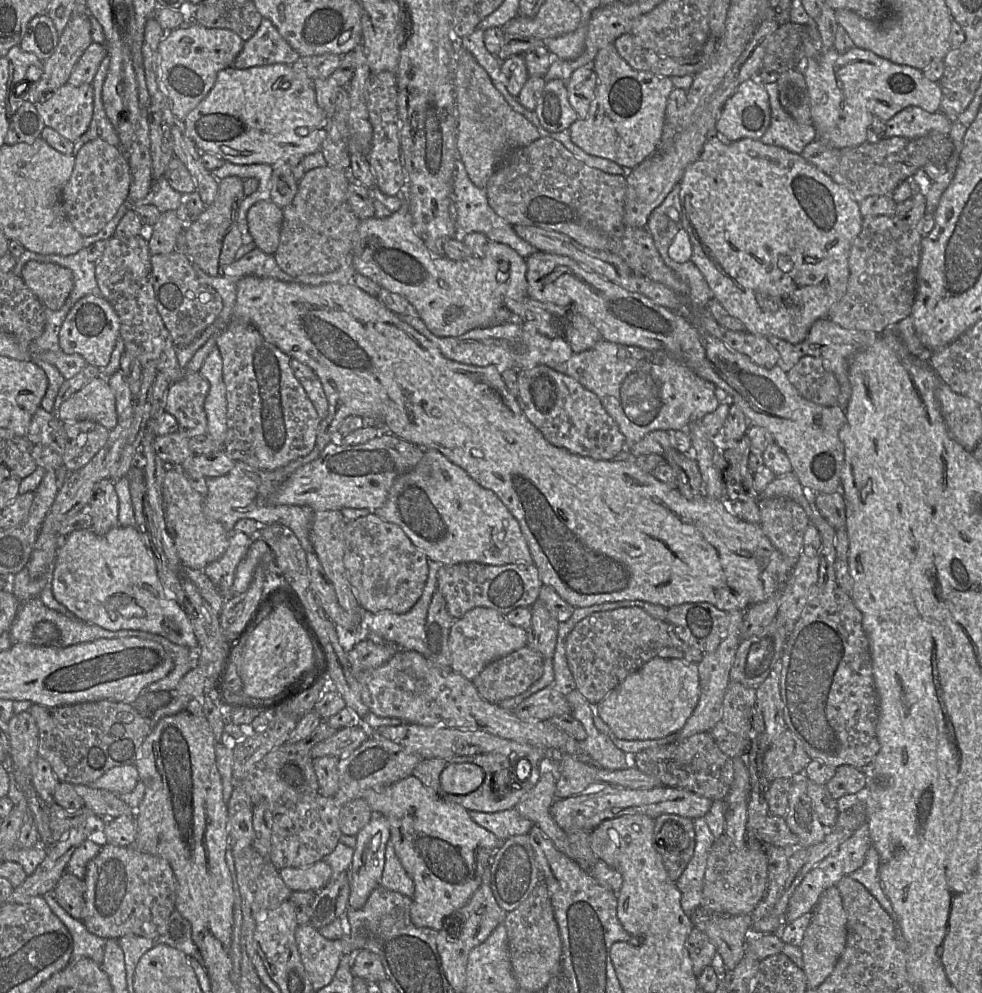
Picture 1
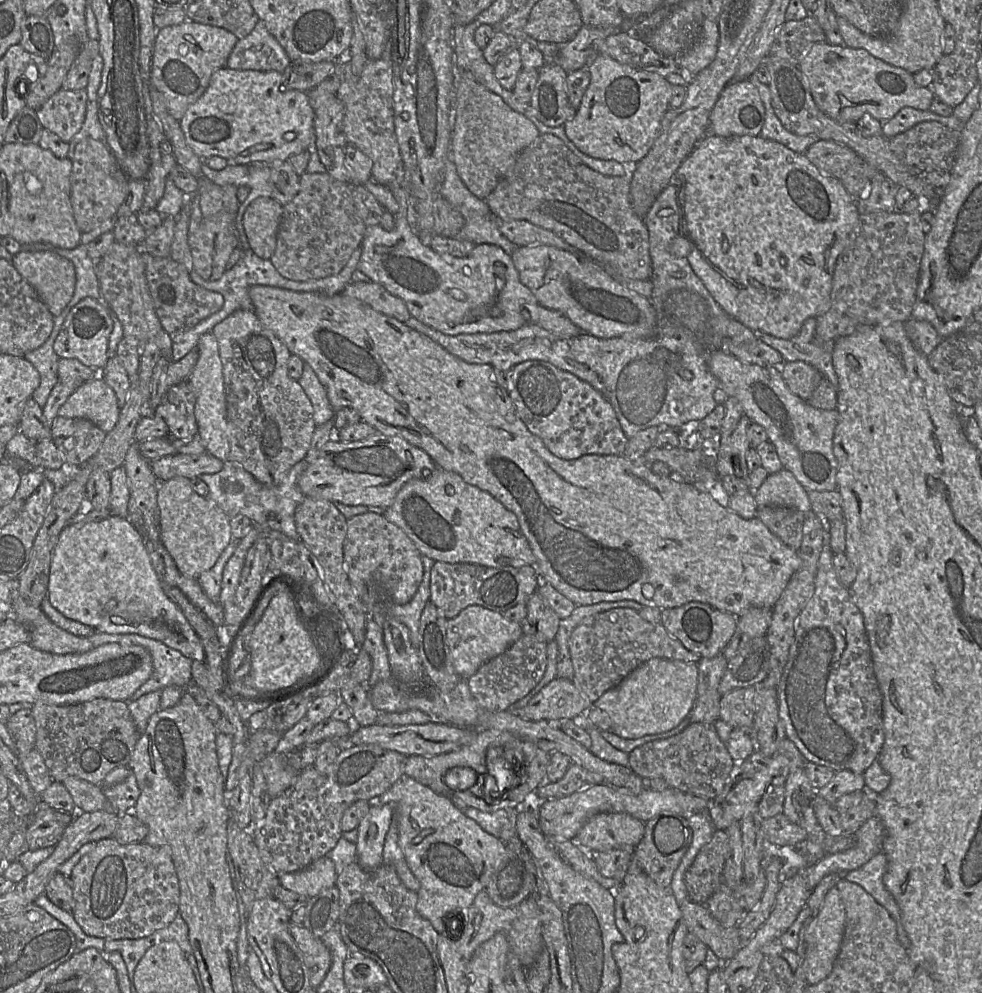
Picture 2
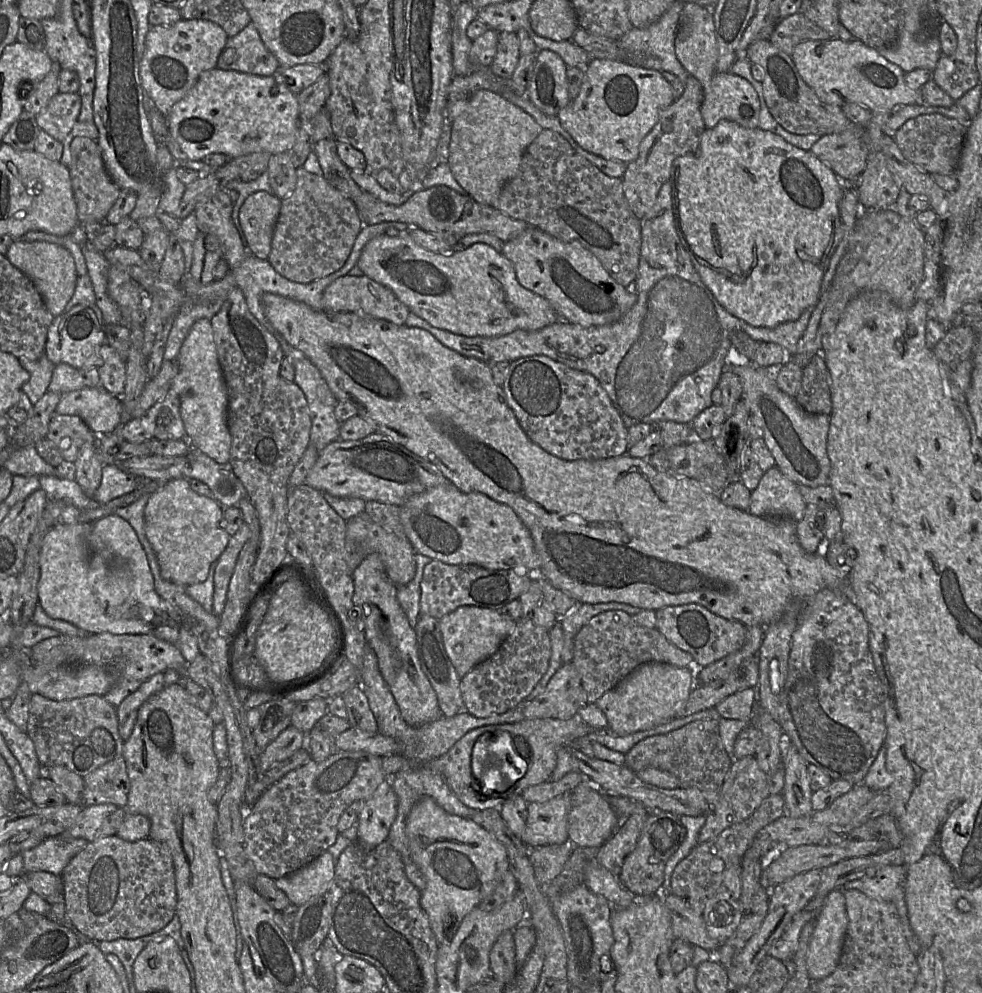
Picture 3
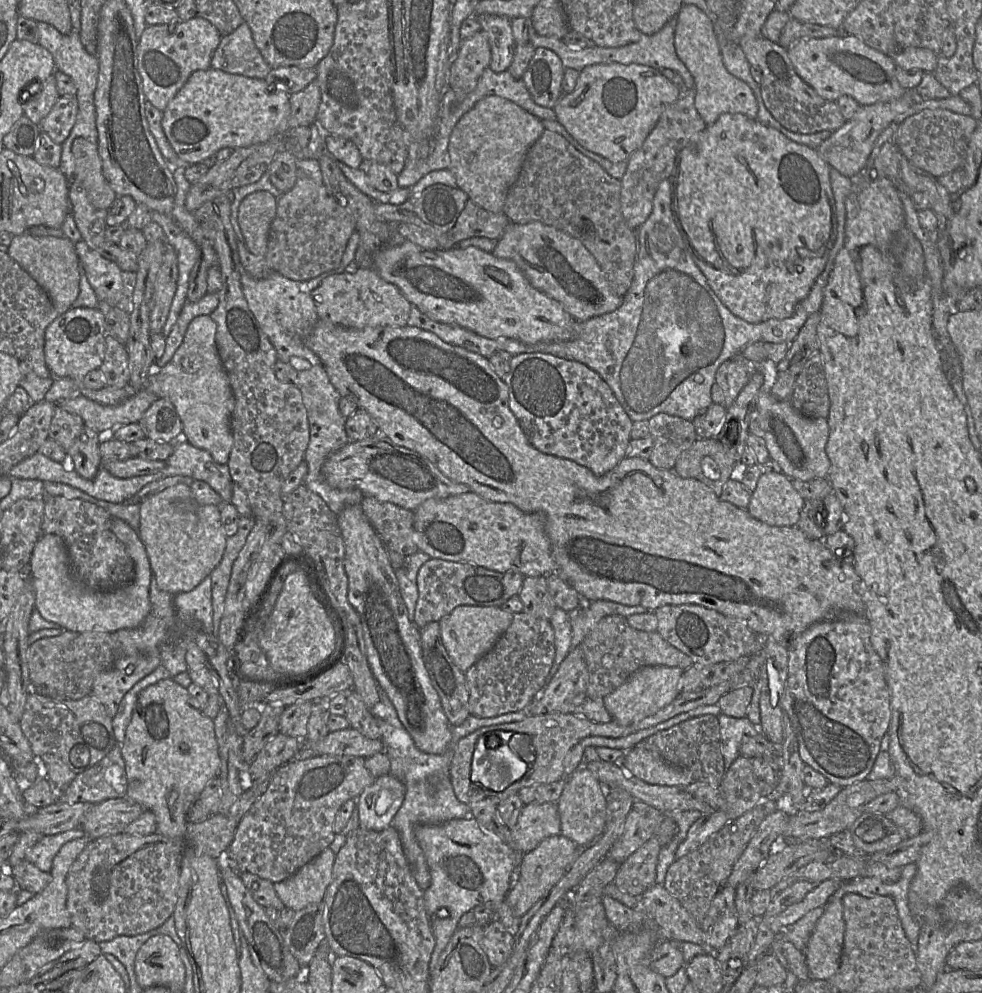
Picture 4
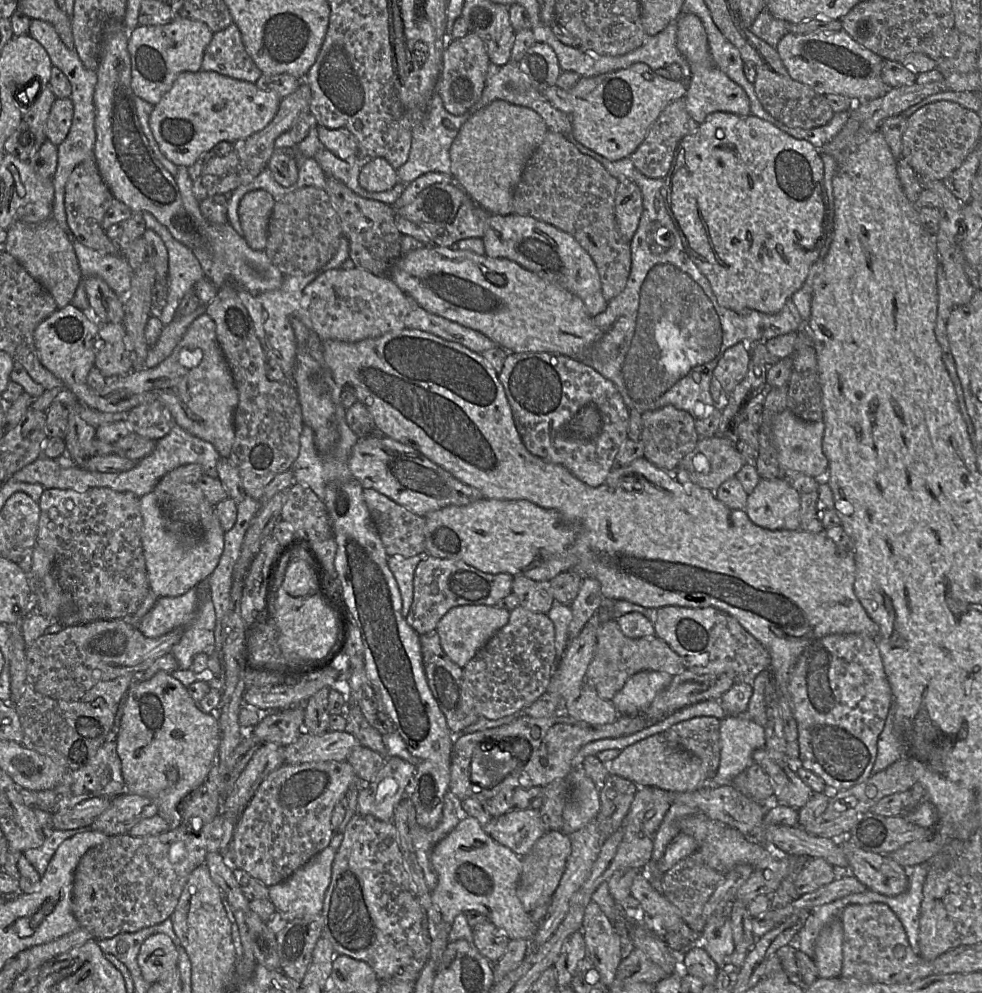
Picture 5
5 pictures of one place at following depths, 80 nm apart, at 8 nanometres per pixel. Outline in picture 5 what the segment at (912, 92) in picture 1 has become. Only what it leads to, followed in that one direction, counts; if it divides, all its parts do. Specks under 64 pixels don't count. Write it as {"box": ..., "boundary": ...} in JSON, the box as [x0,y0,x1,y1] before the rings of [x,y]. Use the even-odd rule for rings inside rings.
{"box":[776,33,890,103],"boundary":[[[787,33],[776,48],[789,75],[820,95],[841,94],[854,103],[884,96],[890,89],[881,77],[883,58],[861,46],[848,33]]]}

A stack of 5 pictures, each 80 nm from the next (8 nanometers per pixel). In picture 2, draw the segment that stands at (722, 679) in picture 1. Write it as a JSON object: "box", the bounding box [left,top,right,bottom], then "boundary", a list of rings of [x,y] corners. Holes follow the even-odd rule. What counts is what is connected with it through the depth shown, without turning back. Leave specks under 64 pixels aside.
{"box":[688,653,727,723],"boundary":[[[723,653],[713,658],[702,658],[697,664],[697,696],[688,715],[691,723],[715,723],[719,719],[722,696],[718,686],[727,664]]]}

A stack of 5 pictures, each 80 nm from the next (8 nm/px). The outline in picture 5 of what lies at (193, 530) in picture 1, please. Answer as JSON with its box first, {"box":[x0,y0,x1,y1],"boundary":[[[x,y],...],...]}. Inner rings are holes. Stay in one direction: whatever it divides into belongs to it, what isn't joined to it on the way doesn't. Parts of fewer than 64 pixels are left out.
{"box":[139,491,225,597],"boundary":[[[154,491],[143,495],[139,500],[143,519],[141,542],[149,587],[158,597],[183,595],[207,579],[219,563],[225,534],[220,520],[214,512],[200,534],[198,530],[194,534],[188,534],[188,527],[184,523],[174,522],[165,516]]]}

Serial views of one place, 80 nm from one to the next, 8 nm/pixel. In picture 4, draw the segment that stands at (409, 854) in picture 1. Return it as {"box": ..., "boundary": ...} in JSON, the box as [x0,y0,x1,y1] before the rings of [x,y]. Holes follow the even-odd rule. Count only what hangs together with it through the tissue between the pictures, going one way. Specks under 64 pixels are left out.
{"box":[414,817,523,976],"boundary":[[[473,817],[452,819],[435,825],[419,824],[415,827],[414,832],[424,853],[431,875],[431,884],[424,891],[424,905],[435,938],[435,947],[429,963],[431,976],[438,964],[440,955],[458,928],[460,918],[463,914],[473,911],[476,906],[481,904],[491,906],[496,913],[496,919],[510,930],[513,935],[516,933],[520,919],[513,915],[506,904],[506,896],[515,880],[520,857],[523,854],[515,851],[511,846],[490,834]]]}

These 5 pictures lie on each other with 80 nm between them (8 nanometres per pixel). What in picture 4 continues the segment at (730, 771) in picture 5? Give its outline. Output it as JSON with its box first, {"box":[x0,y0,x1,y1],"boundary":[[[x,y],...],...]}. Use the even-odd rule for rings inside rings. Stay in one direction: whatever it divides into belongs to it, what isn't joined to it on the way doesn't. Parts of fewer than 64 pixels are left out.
{"box":[718,714,760,770],"boundary":[[[720,714],[718,716],[722,739],[722,754],[726,770],[740,754],[740,744],[744,736],[756,735],[760,730],[748,717],[736,718]]]}

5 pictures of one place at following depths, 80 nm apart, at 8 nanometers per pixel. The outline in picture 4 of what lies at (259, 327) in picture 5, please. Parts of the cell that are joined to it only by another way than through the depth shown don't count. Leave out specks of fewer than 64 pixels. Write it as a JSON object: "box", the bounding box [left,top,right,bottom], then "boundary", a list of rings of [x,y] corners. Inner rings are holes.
{"box":[241,232,359,367],"boundary":[[[354,232],[348,240],[339,267],[306,281],[294,281],[282,276],[278,272],[271,272],[263,279],[256,279],[245,271],[241,273],[241,286],[248,308],[274,346],[279,361],[294,367],[291,364],[291,359],[298,358],[308,361],[310,367],[313,365],[312,362],[317,366],[323,366],[319,357],[304,343],[305,338],[318,322],[318,315],[311,292],[326,277],[345,272],[346,267],[354,262],[358,244],[359,234]]]}

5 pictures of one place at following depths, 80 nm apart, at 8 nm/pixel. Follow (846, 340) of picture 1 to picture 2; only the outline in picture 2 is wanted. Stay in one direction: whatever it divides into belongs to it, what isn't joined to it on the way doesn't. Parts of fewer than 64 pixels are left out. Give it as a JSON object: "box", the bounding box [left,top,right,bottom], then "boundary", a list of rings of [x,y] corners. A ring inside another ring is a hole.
{"box":[754,318,838,389],"boundary":[[[816,318],[806,319],[799,333],[790,339],[782,339],[762,332],[754,333],[757,338],[778,350],[785,361],[799,360],[815,367],[837,389],[838,378],[832,360],[835,340],[828,340],[822,344],[815,342]]]}

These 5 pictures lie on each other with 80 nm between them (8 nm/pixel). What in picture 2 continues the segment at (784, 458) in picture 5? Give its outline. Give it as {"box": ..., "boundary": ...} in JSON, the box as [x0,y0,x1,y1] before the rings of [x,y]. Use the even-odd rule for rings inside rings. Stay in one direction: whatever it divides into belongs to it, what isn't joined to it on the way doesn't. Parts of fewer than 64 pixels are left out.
{"box":[708,349,839,491],"boundary":[[[725,349],[714,351],[708,361],[710,371],[719,381],[728,396],[736,397],[742,405],[743,412],[748,418],[762,426],[779,456],[784,469],[793,473],[795,478],[807,491],[837,490],[836,474],[838,461],[833,452],[833,437],[839,420],[837,409],[823,410],[809,405],[806,400],[792,393],[783,380],[781,370],[772,366],[759,366],[742,362]]]}

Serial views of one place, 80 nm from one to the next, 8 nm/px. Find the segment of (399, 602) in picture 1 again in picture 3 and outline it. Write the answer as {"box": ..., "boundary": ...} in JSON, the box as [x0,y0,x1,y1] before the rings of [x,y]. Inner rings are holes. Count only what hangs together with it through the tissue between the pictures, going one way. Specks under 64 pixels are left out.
{"box":[345,514,416,585],"boundary":[[[359,514],[347,521],[345,542],[346,563],[351,572],[359,566],[366,556],[377,553],[384,563],[388,578],[394,585],[407,585],[415,577],[416,563],[414,555],[416,551],[409,540],[401,539],[386,531],[380,525],[374,523],[366,514]]]}

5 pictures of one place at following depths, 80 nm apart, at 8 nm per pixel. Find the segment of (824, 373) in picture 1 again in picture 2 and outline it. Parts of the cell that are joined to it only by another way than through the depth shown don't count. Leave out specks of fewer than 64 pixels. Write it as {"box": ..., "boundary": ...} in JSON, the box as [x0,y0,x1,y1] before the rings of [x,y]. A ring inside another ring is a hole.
{"box":[781,361,823,400],"boundary":[[[785,361],[781,374],[789,390],[807,400],[823,379],[822,373],[803,361]]]}

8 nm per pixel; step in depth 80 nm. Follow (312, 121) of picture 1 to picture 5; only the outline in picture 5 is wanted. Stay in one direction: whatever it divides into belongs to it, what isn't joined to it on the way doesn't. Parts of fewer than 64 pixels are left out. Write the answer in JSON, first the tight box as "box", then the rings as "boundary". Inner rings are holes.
{"box":[150,71,281,167],"boundary":[[[214,71],[183,72],[171,89],[154,105],[150,127],[161,152],[177,166],[189,167],[221,141],[233,144],[264,129],[275,117],[281,99],[272,91],[263,91],[255,83],[238,80]]]}

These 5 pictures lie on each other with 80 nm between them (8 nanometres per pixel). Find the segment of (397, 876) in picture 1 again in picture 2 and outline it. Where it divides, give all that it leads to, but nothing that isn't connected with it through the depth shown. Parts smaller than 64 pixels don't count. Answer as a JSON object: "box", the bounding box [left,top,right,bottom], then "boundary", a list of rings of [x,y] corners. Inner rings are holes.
{"box":[383,809,420,894],"boundary":[[[394,809],[390,827],[384,842],[383,863],[391,865],[395,869],[401,882],[409,890],[418,894],[420,883],[410,870],[405,860],[404,854],[399,846],[398,823]]]}

